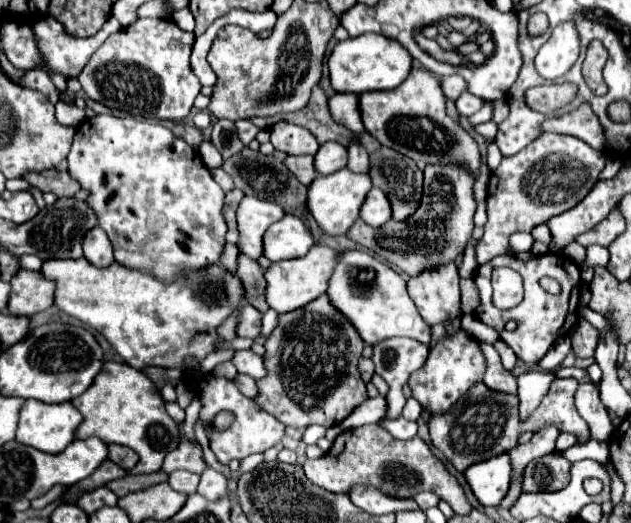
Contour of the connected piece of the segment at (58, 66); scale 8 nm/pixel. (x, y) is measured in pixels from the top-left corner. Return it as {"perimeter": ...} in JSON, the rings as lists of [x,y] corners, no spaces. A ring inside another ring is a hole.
{"perimeter":[[[33,16],[33,18],[27,18],[27,22],[29,22],[29,26],[31,26],[33,34],[35,34],[35,42],[37,42],[37,48],[39,48],[39,54],[41,54],[41,64],[35,66],[35,68],[41,70],[41,72],[47,72],[47,74],[63,74],[65,78],[77,78],[81,74],[81,70],[85,68],[87,60],[91,58],[91,54],[105,42],[105,38],[109,38],[113,32],[123,28],[115,18],[109,18],[105,22],[105,26],[95,36],[73,38],[51,16]]]}

